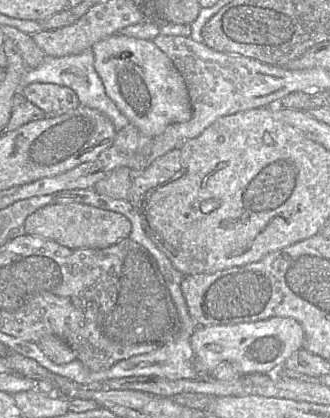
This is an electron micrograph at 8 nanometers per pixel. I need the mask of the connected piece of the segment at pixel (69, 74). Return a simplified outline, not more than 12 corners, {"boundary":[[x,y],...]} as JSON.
{"boundary":[[92,49],[45,55],[26,68],[20,90],[32,83],[71,88],[80,105],[97,109],[117,132],[129,123],[107,96]]}

